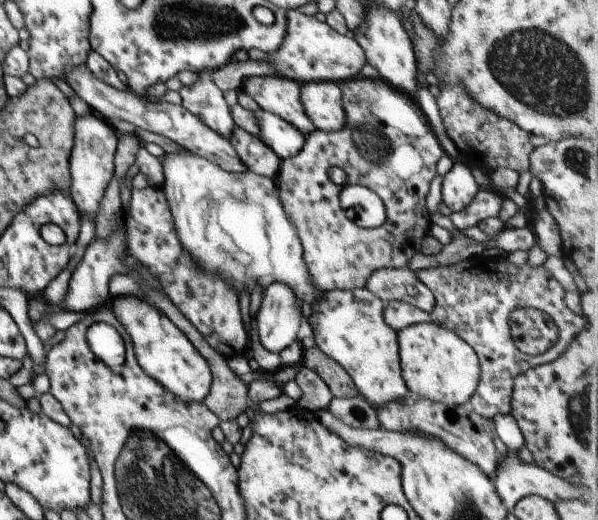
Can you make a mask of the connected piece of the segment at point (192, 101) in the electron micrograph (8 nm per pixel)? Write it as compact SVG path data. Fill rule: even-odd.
M203 70L198 73L199 80L195 84L181 86L178 91L183 98L180 105L213 132L231 140L236 125L223 92L211 80L212 72L212 70Z

